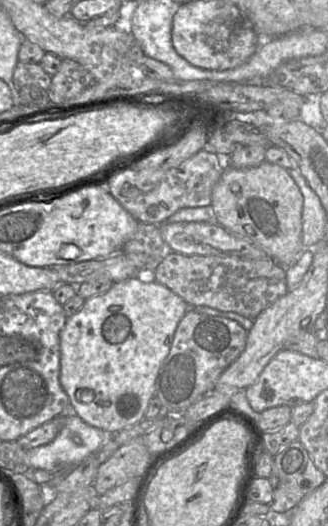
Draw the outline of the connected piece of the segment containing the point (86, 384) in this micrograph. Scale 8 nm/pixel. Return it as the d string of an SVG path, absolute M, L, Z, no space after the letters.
M137 277L114 283L107 293L86 299L83 307L67 319L60 333L60 384L69 397L71 412L87 424L109 433L117 433L143 420L149 401L156 394L156 380L160 368L169 354L178 324L187 311L188 303L172 290L157 281L143 282Z

